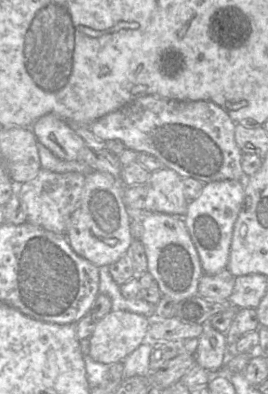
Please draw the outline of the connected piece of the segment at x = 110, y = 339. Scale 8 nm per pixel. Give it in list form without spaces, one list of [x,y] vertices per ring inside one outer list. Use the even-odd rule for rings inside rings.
[[[111,311],[98,321],[90,337],[90,356],[111,365],[123,361],[143,342],[149,320],[128,311]]]

